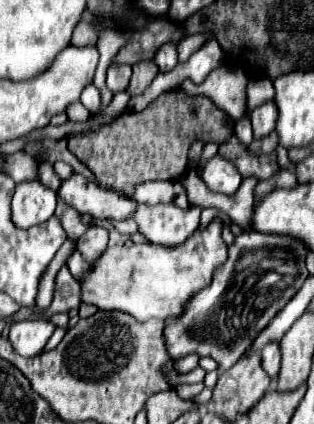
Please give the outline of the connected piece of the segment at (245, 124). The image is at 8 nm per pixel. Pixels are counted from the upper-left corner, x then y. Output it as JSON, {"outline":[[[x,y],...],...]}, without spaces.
{"outline":[[[243,116],[241,120],[235,122],[235,136],[247,146],[249,142],[253,142],[253,134],[251,134],[251,122],[247,116]]]}

